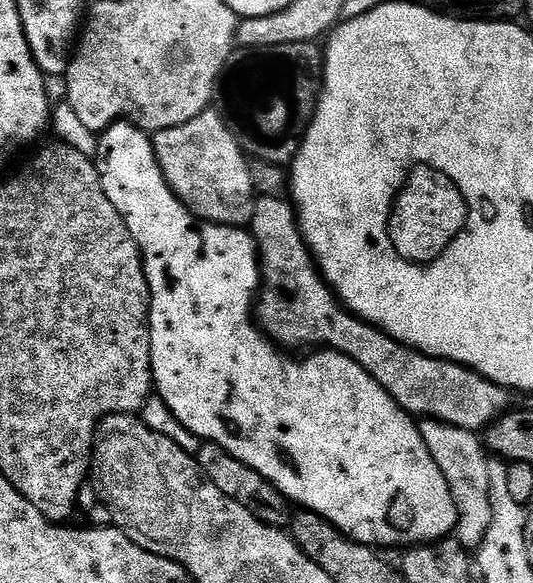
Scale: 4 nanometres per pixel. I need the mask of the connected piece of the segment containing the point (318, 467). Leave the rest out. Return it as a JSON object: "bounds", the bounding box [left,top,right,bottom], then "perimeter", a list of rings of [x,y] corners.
{"bounds":[93,119,457,547],"perimeter":[[[120,119],[103,130],[99,137],[99,152],[93,160],[99,172],[101,187],[105,195],[109,195],[109,203],[117,207],[125,227],[129,227],[133,239],[139,244],[139,253],[143,256],[143,270],[151,288],[151,380],[154,392],[167,404],[169,411],[173,411],[175,418],[194,437],[199,438],[200,442],[220,445],[225,451],[229,451],[229,455],[233,455],[233,459],[245,463],[245,467],[257,471],[257,475],[273,483],[273,487],[277,487],[279,494],[288,502],[296,506],[299,504],[306,512],[323,517],[351,541],[372,547],[414,547],[450,538],[455,532],[457,507],[453,503],[449,483],[445,483],[445,475],[441,475],[441,467],[433,463],[433,455],[429,455],[429,447],[425,447],[425,439],[421,439],[416,418],[406,413],[362,367],[353,363],[353,359],[323,347],[318,351],[308,352],[304,361],[294,361],[291,358],[294,356],[277,347],[274,341],[264,336],[253,324],[253,302],[261,289],[261,270],[259,246],[255,244],[250,232],[238,225],[218,225],[195,216],[169,187],[155,157],[152,138],[130,120]]]}

